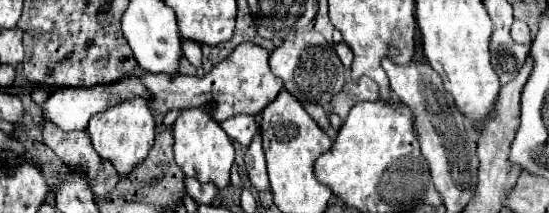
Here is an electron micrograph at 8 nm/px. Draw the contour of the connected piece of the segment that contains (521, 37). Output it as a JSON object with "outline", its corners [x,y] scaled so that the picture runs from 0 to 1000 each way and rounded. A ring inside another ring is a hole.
{"outline":[[[938,99],[931,127],[931,174],[938,202],[953,202],[964,211],[967,202],[967,164],[964,164],[964,127],[956,99]]]}

